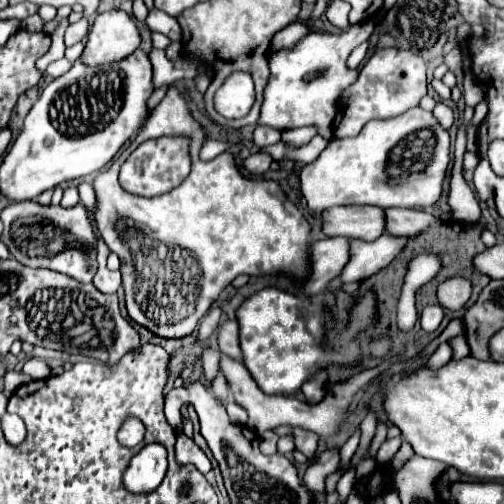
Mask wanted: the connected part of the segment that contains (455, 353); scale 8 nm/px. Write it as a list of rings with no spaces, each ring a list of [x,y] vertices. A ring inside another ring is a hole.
[[[456,336],[456,338],[450,338],[448,340],[450,348],[452,348],[452,360],[460,360],[464,356],[470,354],[470,348],[466,344],[466,338],[464,336]]]

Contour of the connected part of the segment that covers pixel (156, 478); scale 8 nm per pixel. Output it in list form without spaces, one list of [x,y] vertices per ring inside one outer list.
[[[158,444],[144,446],[128,464],[122,480],[126,490],[132,494],[152,492],[164,478],[168,468],[166,462],[166,448]]]

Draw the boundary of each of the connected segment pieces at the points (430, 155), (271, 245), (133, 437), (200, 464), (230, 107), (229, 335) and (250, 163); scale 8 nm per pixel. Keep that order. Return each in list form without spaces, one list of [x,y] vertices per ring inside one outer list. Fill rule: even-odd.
[[[412,108],[390,120],[370,120],[354,138],[330,140],[318,160],[300,170],[300,182],[308,208],[316,214],[344,204],[426,208],[440,200],[448,166],[448,130],[434,120],[432,112]]]
[[[170,88],[164,100],[150,112],[140,136],[126,148],[106,172],[100,172],[94,182],[98,210],[94,214],[98,234],[104,238],[108,248],[120,256],[122,262],[122,286],[126,292],[126,308],[134,322],[146,326],[150,332],[162,338],[182,338],[188,336],[198,320],[210,310],[218,294],[240,274],[260,278],[260,276],[288,276],[290,280],[302,282],[310,272],[310,224],[304,214],[288,200],[286,212],[286,194],[274,180],[248,178],[238,172],[236,160],[232,154],[220,154],[210,162],[198,158],[198,150],[206,140],[204,128],[190,116],[182,94],[176,88]],[[162,136],[186,136],[190,140],[190,160],[192,170],[186,180],[174,190],[156,196],[156,198],[138,198],[122,190],[118,184],[118,170],[128,154],[146,140]],[[154,238],[158,248],[144,248],[144,242]]]
[[[126,418],[116,438],[120,444],[140,444],[144,438],[144,424],[138,418]]]
[[[178,432],[178,438],[176,438],[175,444],[175,456],[180,465],[196,464],[196,468],[202,472],[202,474],[208,474],[212,470],[212,464],[206,454],[194,444],[192,438],[188,438],[186,434]]]
[[[232,72],[214,94],[214,108],[224,118],[242,118],[253,104],[254,84],[246,72]]]
[[[226,320],[218,328],[218,348],[224,356],[230,356],[232,360],[242,360],[242,352],[238,350],[238,322]]]
[[[252,154],[242,162],[242,168],[248,174],[264,174],[268,170],[270,162],[272,162],[272,158],[268,154]]]

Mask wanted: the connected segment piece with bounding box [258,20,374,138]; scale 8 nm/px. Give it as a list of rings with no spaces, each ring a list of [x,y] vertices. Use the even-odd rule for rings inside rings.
[[[366,20],[350,26],[340,34],[310,32],[304,40],[298,42],[298,46],[294,46],[294,50],[270,54],[268,60],[270,78],[264,88],[264,102],[262,102],[258,124],[276,130],[314,126],[322,138],[332,138],[336,100],[342,94],[342,90],[346,90],[358,78],[358,70],[350,70],[346,66],[346,60],[360,42],[370,38],[372,30],[374,30],[374,22]],[[312,72],[320,72],[320,76],[306,80],[306,76]]]

